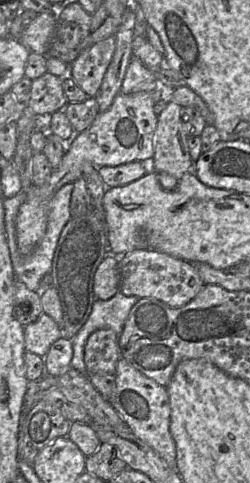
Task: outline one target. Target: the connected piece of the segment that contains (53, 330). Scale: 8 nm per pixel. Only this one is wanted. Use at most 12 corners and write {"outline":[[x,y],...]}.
{"outline":[[47,314],[24,327],[26,351],[45,357],[61,338]]}

